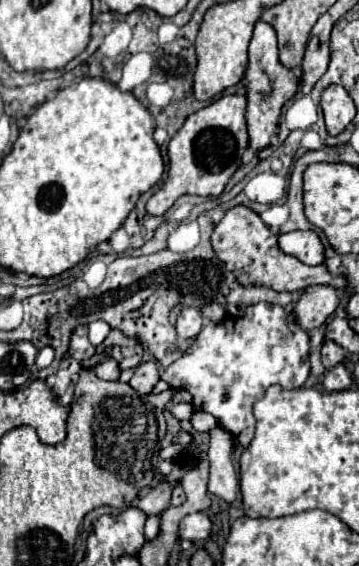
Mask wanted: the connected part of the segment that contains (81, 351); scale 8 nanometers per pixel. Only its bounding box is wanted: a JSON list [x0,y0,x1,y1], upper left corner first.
[69,326,89,360]

